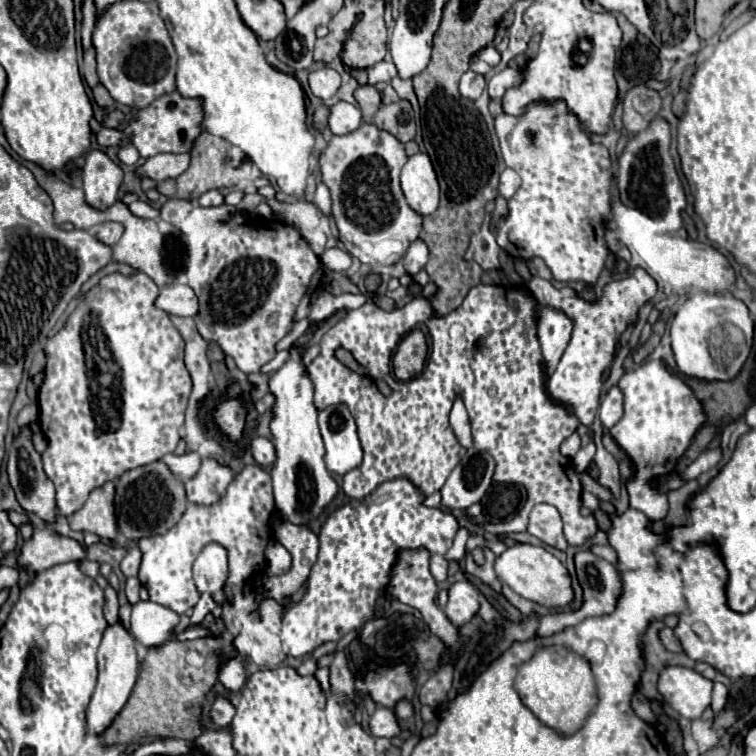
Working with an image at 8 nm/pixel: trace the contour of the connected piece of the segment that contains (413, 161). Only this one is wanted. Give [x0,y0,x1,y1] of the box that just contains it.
[401,152,439,216]

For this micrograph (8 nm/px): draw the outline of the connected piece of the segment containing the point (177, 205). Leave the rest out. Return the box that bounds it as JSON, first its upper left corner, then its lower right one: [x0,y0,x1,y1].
[159,198,191,224]

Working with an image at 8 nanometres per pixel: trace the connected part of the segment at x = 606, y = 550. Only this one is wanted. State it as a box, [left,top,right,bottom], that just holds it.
[591,546,617,566]

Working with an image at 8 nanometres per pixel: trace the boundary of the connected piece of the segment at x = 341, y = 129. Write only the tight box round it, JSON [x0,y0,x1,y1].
[329,102,361,134]

